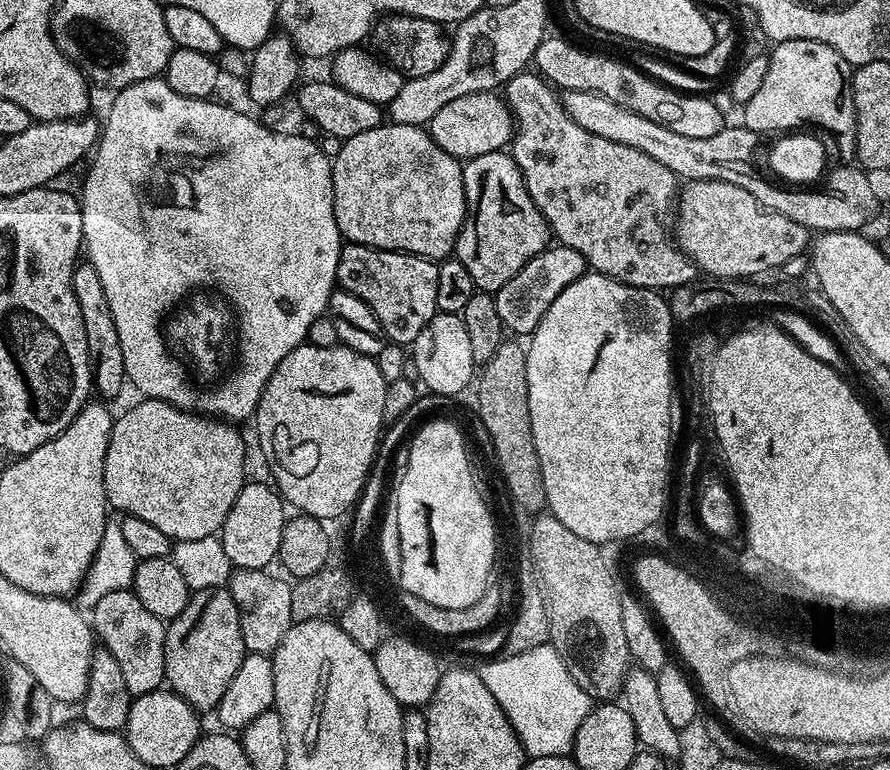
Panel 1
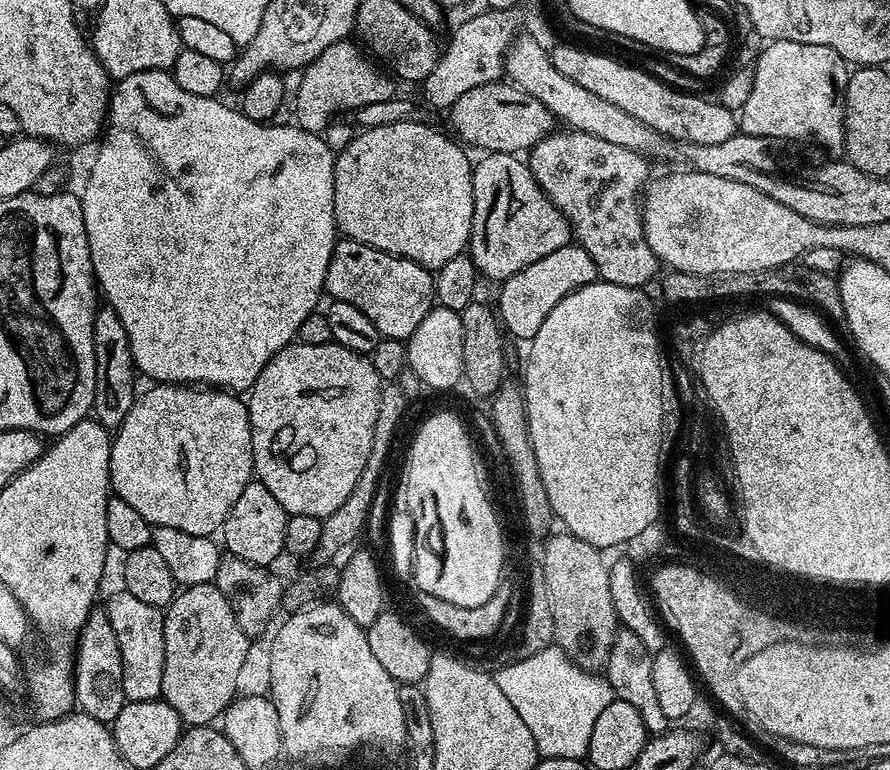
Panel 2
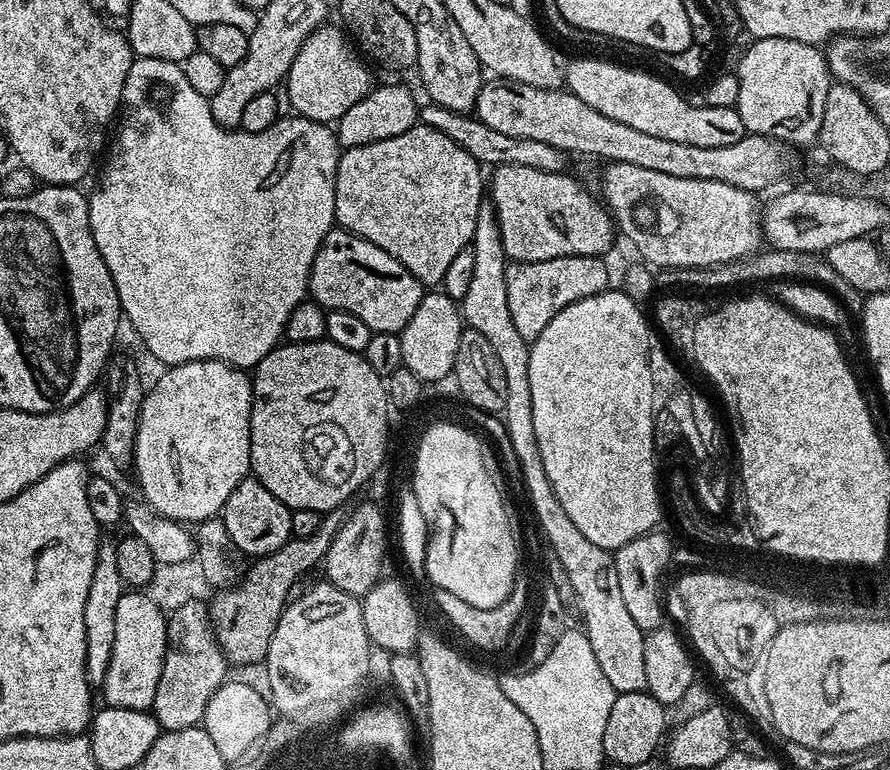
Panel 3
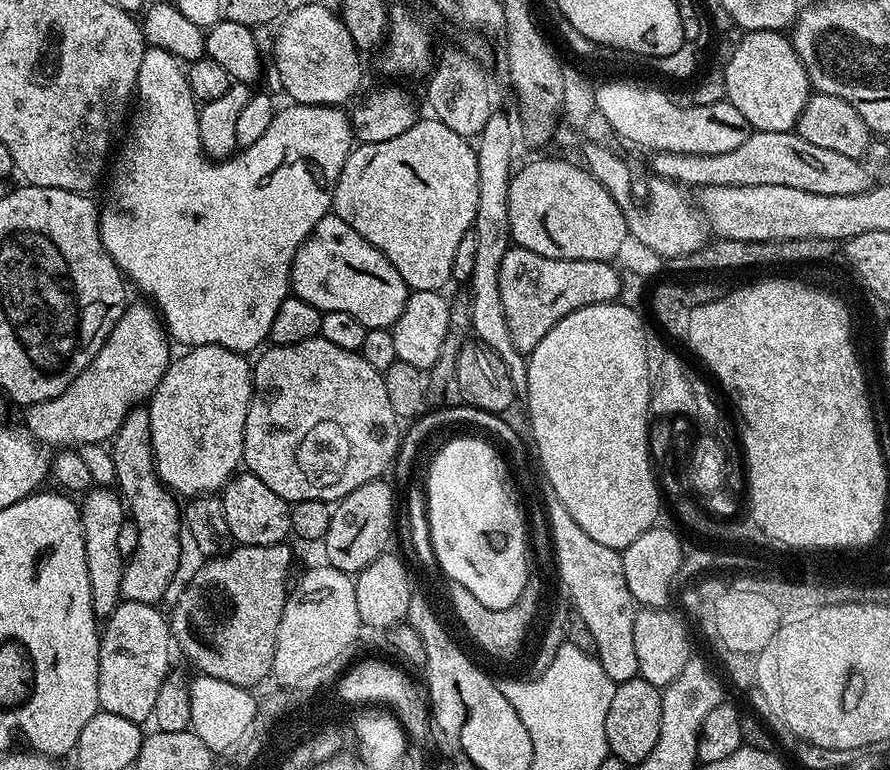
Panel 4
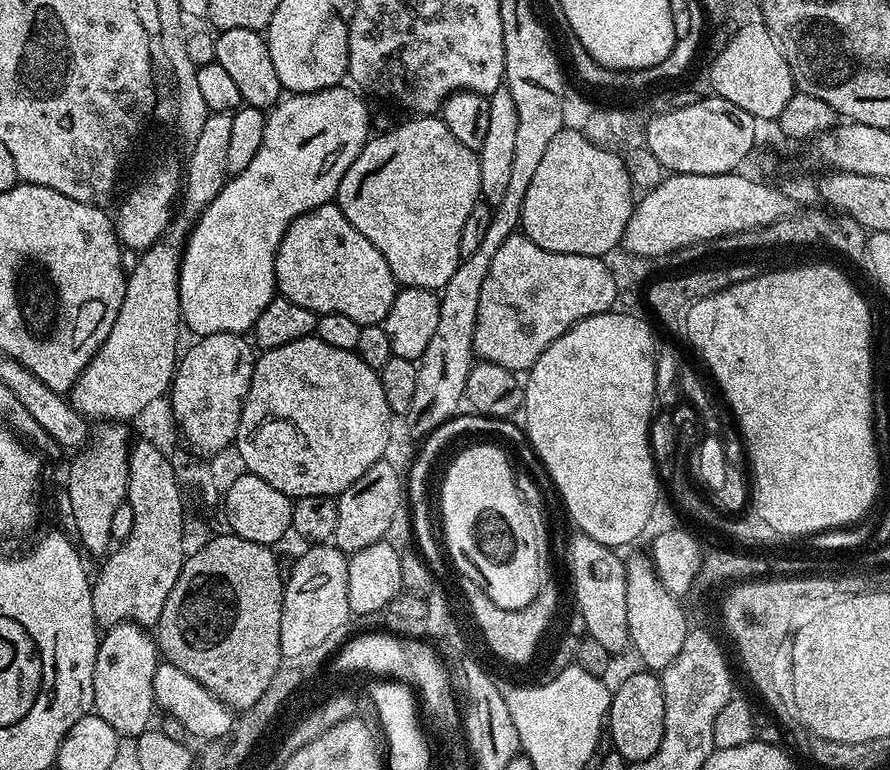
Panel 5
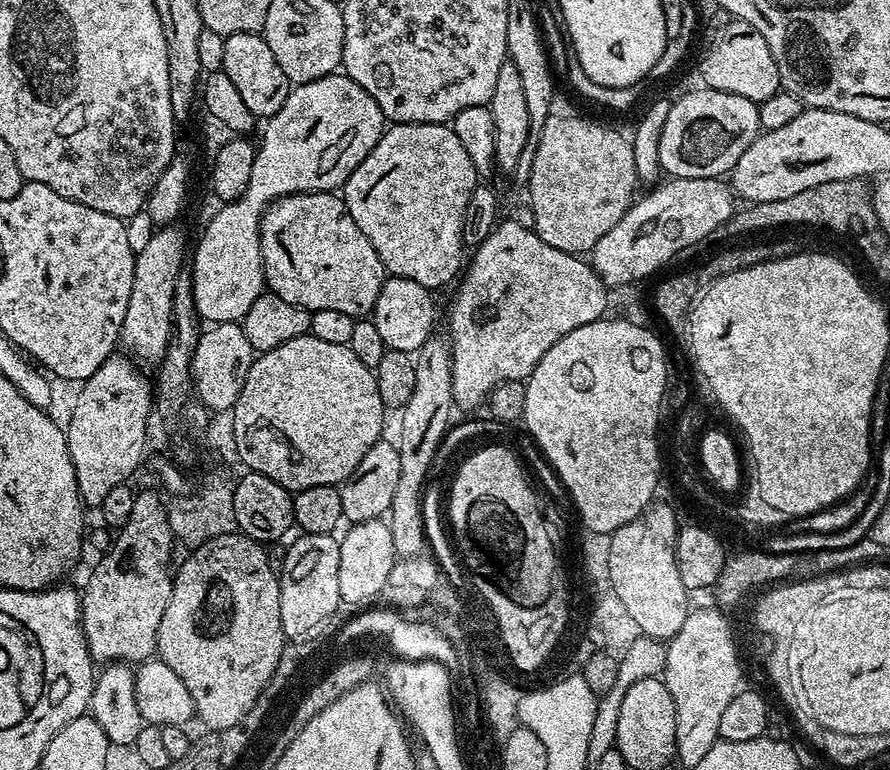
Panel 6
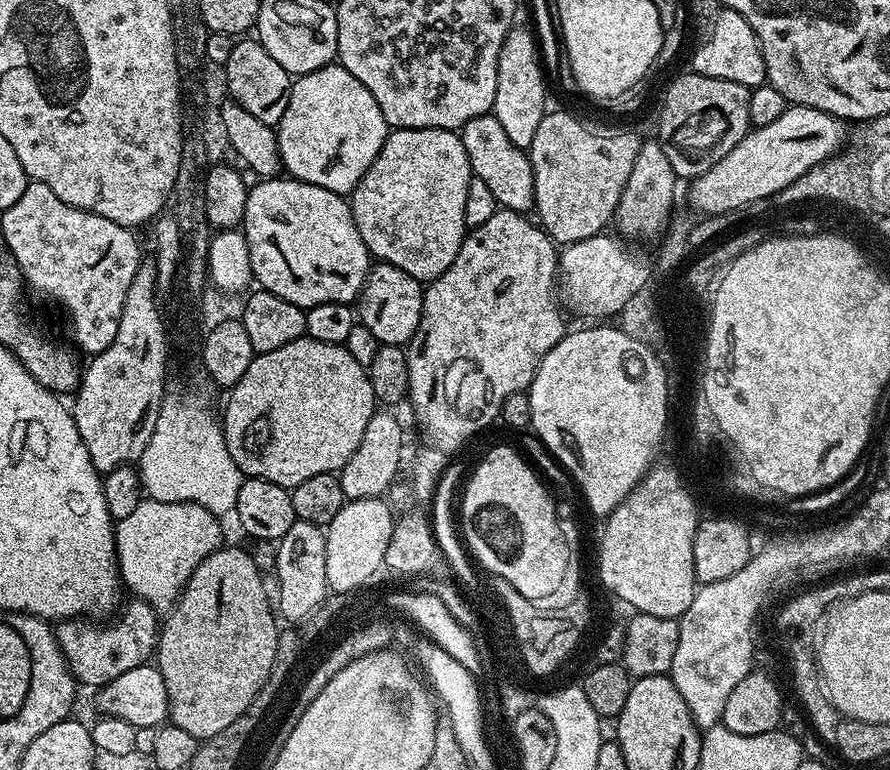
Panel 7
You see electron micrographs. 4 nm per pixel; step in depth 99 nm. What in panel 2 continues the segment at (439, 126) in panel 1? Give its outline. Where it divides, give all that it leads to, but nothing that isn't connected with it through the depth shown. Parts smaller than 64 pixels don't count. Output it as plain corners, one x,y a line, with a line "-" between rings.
511,82
483,84
474,86
474,90
466,90
466,94
462,94
458,102
452,104
450,115
453,128
451,131
465,145
477,144
478,147
484,148
480,150
485,153
527,153
554,128
554,117
546,110
546,106
542,106
538,98
526,94
526,90

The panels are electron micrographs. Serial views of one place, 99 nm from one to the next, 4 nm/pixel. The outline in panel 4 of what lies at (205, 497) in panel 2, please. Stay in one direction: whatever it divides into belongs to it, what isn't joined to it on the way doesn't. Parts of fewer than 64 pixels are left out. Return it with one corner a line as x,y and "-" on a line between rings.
198,346
188,348
185,353
169,363
146,407
150,414
150,438
160,481
177,497
195,498
219,493
241,467
246,414
252,401
252,364
245,353
222,346

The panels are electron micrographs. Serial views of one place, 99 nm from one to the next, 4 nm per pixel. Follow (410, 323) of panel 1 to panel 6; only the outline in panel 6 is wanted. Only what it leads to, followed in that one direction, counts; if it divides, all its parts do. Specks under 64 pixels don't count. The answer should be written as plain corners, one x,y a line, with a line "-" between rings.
295,192
292,196
272,201
263,209
260,218
260,249
267,291
311,313
342,310
342,314
350,314
353,318
367,317
374,302
378,302
378,294
386,279
378,250
374,250
370,238
358,230
354,218
350,218
350,210
346,210
343,199
336,192

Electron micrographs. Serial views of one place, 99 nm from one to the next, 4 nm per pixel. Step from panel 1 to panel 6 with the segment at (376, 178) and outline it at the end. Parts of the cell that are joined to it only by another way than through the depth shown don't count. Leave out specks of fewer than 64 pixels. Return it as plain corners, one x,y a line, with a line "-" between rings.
392,124
385,127
379,142
374,146
374,150
370,150
370,154
366,154
366,158
362,158
362,162
358,162
354,174
350,174
350,178
344,184
342,199
346,210
350,210
350,218
354,218
354,223
358,225
358,230
362,230
362,234
366,234
366,238
370,238
370,246
374,246
374,250
378,250
378,258
384,264
384,271
388,276
410,278
410,282
418,282
418,286
437,290
436,288
442,287
443,284
450,283
449,285
451,285
461,271
460,248
465,247
464,215
466,214
466,202
470,202
470,194
476,189
477,183
478,174
470,162
470,157
466,154
465,148
462,147
462,142
458,142
458,134
454,134
454,130
448,124

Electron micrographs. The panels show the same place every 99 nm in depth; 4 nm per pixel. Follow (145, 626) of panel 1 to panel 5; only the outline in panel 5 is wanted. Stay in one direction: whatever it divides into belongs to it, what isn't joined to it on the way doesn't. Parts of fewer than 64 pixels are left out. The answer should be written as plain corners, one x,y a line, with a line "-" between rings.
116,624
99,637
94,662
94,702
95,715
110,726
114,726
116,735
121,738
135,738
147,732
153,723
152,712
157,711
154,698
154,670
162,663
160,649
153,633
139,624

